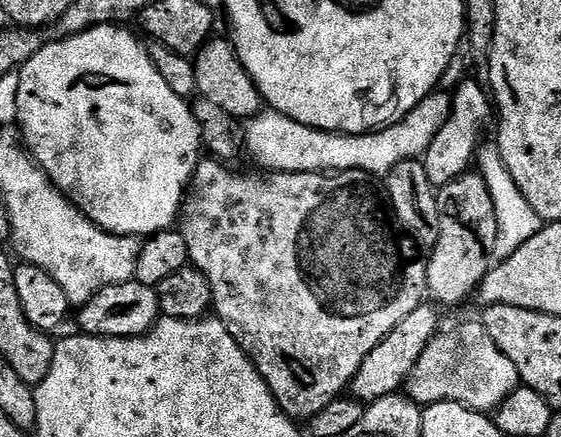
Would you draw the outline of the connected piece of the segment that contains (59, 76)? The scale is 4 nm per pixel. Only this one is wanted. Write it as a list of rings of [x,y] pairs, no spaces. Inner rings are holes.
[[[108,24],[102,28],[92,28],[86,32],[80,32],[78,36],[72,36],[66,40],[56,40],[54,44],[48,44],[39,54],[35,54],[26,64],[19,69],[19,90],[17,91],[17,119],[19,135],[33,161],[45,171],[49,181],[55,187],[60,188],[82,212],[88,216],[95,226],[99,226],[105,232],[114,232],[117,236],[131,236],[134,238],[148,238],[174,227],[181,211],[181,201],[185,198],[185,190],[189,187],[189,179],[193,177],[193,171],[197,161],[203,152],[199,126],[193,117],[192,107],[187,103],[186,97],[175,94],[167,82],[163,82],[163,74],[155,70],[149,53],[144,43],[140,44],[129,33],[125,26]]]

